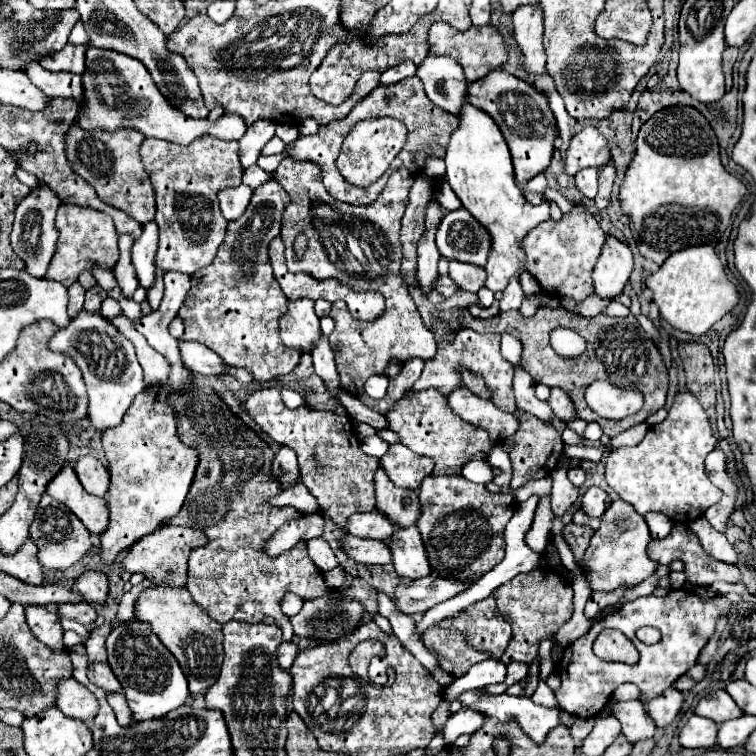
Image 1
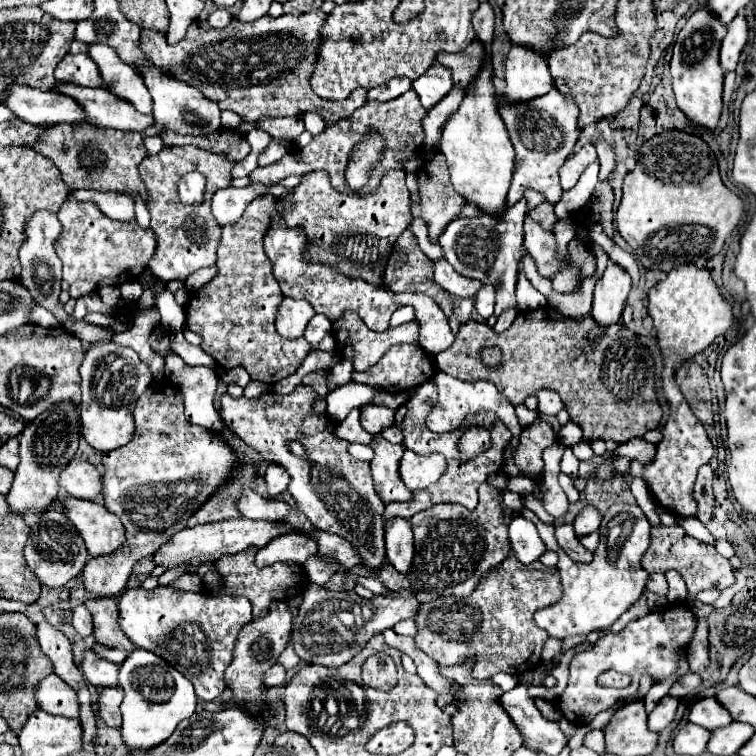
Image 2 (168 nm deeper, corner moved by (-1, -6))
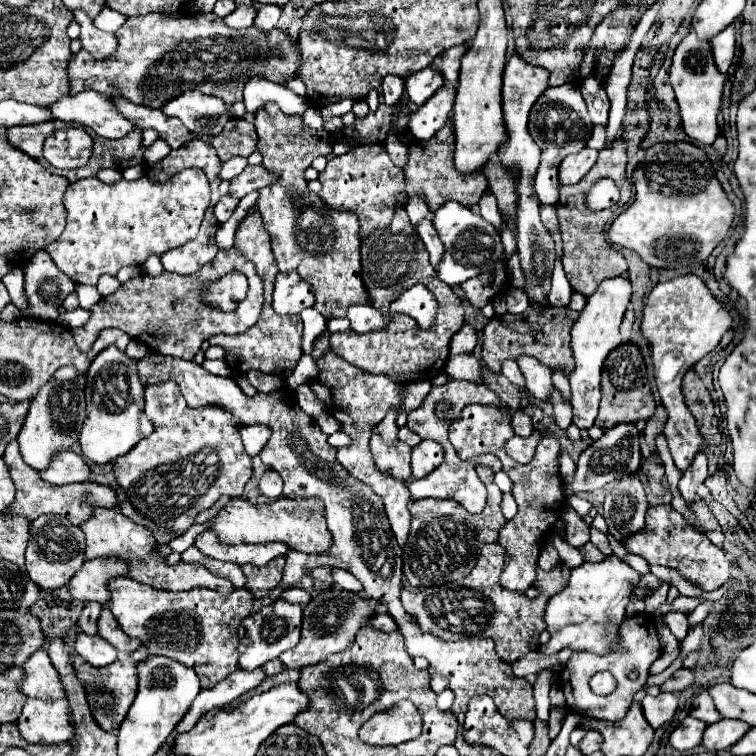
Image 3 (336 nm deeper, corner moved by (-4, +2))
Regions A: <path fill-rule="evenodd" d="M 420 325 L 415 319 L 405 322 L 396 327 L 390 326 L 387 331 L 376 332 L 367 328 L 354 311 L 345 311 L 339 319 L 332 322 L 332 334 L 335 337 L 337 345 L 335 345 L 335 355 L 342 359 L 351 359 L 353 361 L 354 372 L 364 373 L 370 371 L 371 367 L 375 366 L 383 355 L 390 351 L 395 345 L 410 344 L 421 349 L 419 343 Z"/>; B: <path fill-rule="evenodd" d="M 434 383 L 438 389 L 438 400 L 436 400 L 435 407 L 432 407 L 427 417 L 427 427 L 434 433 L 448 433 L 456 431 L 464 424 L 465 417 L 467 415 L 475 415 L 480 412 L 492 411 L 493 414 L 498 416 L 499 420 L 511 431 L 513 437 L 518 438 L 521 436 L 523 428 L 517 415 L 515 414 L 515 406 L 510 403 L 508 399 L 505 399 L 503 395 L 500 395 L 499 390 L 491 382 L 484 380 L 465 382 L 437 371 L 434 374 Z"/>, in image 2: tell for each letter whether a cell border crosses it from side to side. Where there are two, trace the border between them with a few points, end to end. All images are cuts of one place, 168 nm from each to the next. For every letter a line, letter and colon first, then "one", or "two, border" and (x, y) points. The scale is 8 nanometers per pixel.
A: one
B: one

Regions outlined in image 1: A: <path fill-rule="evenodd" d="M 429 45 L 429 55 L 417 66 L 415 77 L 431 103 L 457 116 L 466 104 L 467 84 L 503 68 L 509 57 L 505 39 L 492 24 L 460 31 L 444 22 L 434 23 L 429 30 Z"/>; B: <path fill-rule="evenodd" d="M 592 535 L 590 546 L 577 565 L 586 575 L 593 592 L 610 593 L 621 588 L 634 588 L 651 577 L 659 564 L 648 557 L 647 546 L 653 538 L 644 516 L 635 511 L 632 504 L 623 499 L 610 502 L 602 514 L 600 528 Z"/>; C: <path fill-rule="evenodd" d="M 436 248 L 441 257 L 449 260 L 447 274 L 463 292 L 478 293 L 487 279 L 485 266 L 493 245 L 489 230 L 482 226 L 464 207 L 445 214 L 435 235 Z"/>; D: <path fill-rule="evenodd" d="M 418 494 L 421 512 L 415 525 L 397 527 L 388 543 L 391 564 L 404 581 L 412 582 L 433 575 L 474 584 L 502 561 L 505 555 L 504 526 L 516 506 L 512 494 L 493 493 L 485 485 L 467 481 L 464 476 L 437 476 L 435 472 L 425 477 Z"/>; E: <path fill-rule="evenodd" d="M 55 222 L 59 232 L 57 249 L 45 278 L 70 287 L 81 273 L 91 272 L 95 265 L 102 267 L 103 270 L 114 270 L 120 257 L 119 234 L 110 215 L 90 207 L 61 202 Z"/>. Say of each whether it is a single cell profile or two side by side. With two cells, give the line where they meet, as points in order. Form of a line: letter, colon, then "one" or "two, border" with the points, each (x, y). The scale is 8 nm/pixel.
A: two, border (429, 54), (446, 55), (453, 58), (461, 67), (463, 78), (467, 83)
B: one
C: two, border (449, 261), (457, 260), (484, 268)
D: two, border (415, 525), (421, 536), (426, 560), (432, 574)
E: one

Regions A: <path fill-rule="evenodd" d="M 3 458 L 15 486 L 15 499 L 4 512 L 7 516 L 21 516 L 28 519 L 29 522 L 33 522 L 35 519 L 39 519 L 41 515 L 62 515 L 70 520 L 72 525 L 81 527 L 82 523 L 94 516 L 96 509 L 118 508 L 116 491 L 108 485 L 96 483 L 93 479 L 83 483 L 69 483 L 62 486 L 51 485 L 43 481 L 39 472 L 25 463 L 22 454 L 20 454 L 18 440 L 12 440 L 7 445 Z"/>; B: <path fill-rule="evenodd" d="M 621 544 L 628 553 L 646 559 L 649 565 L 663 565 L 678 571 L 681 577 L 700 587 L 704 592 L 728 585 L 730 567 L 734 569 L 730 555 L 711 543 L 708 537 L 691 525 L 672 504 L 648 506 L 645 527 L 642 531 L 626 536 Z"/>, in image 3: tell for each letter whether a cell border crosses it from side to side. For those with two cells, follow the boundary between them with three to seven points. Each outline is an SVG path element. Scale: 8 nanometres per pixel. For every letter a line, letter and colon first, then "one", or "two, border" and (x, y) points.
A: one
B: one

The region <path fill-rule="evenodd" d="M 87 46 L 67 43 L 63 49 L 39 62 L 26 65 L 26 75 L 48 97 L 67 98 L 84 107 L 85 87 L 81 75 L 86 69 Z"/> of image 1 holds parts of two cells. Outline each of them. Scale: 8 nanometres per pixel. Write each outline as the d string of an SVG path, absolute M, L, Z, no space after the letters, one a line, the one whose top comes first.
M67 43L63 49L39 60L40 65L50 72L69 72L83 75L86 69L87 46Z
M31 61L26 65L26 75L35 87L41 89L48 97L67 98L75 104L84 107L85 87L81 75L69 72L50 72L40 65L40 62Z

